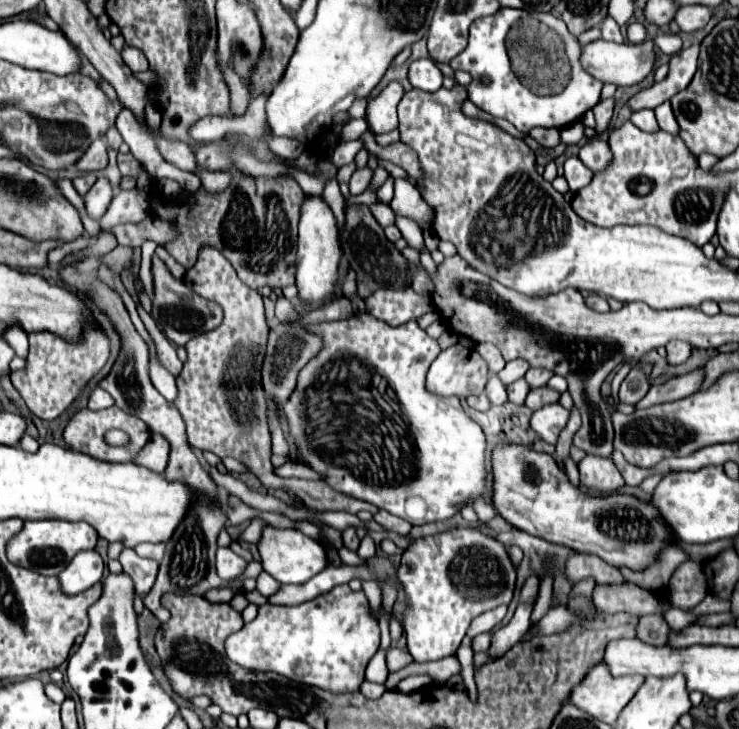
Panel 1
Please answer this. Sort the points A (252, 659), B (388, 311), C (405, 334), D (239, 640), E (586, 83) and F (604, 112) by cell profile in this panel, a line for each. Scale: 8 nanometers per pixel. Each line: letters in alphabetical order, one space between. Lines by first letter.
A D
B
C
E
F

